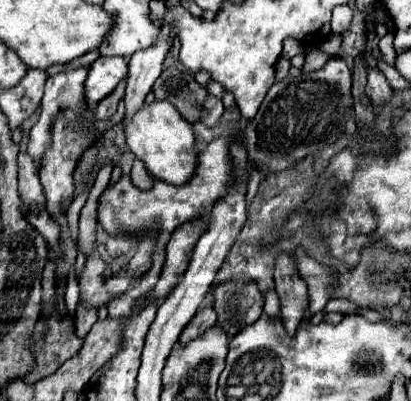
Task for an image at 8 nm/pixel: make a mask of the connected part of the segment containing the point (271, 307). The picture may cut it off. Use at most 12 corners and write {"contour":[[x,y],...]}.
{"contour":[[274,289],[264,295],[263,309],[271,318],[280,317],[280,301]]}

